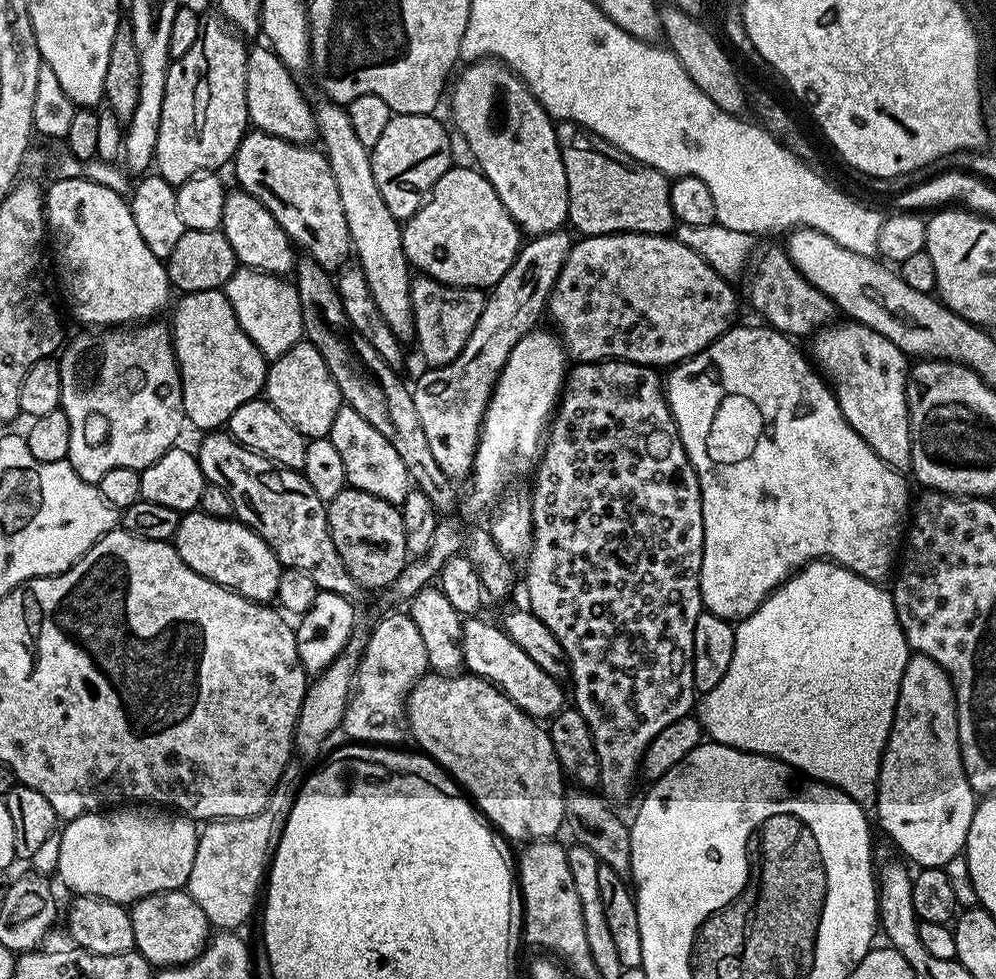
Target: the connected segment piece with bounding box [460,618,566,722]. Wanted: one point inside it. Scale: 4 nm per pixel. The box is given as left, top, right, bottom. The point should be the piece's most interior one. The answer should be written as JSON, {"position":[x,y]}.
{"position":[488,651]}

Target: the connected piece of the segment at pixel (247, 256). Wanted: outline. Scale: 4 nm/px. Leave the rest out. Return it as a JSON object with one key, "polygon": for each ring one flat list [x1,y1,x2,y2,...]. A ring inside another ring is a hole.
{"polygon":[[243,190,235,191,229,191,225,195,219,231,224,233,226,242,230,242,237,261,243,267,254,268,257,272,287,277,295,269,298,259,292,241,284,233,282,226,278,226,274,214,270,214,270,210,266,210,266,206,258,202,258,198,246,194]]}

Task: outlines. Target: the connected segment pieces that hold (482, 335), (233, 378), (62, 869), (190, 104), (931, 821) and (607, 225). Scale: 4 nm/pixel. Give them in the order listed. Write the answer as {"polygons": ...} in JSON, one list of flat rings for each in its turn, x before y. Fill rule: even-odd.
{"polygons":[[[565,229,529,239,506,272,485,297,481,318,467,339,462,353,442,367,427,368,412,384,414,408,439,468,454,482,472,474,480,426,492,389,517,342,533,331,547,309,549,294,573,248,574,240]],[[218,288,214,290,202,290,201,292,190,292,179,297,180,305,176,308,176,313,172,316,172,324,170,323,170,335,174,341,176,349,176,360,180,364,180,381,182,382,182,402,184,403,184,415,187,423,192,424,196,428,204,428,203,430,220,430,225,427,230,418,230,414,234,414,234,410,238,410,238,406,242,406,246,402,257,399,263,393,264,380,268,376,269,361,260,353,258,346,254,346,252,339,246,334,246,330,242,330,242,326,238,322,238,318,234,314,234,310,228,301,228,295]],[[116,806,111,810,88,812,63,825,56,872,76,896,97,896,131,906,150,894,175,892,187,885,194,866,197,839,197,821,160,806]],[[212,14,212,17,203,21,200,29,200,37,194,42,194,46,190,46,190,50,186,50,186,54,182,54,182,58,172,60,168,65,168,73,166,74,166,98,162,98,162,122,158,122,158,142,156,143,156,158,154,161,155,175,160,176,166,182,170,182,173,186,179,186,182,182,186,182,190,178,200,175,202,172,216,172,224,163,231,161,235,157,240,140,244,137,244,133,249,131,250,121,248,119,248,107,246,106,246,70,248,69,249,49,244,48,245,41,219,15]],[[909,655,906,670,902,674,898,706,894,710,890,738,884,747,880,763,880,785,876,791,874,811,880,815,884,832,900,847,900,852,917,869,947,869,955,856,964,851,964,843,970,834,970,822,976,813,977,793,972,791,962,766,956,695,952,689,952,677,929,656]],[[556,124,556,141,562,154,568,187,568,224,580,231,581,237,613,236,619,232,637,232,663,236,677,223,670,206,669,177,646,166,618,146,594,136,578,124]]]}

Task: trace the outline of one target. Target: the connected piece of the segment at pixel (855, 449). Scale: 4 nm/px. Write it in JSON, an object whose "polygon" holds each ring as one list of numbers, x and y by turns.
{"polygon":[[733,326,727,332,723,332,720,337,715,340,706,350,702,350,696,356,684,360,681,364,675,365,671,369,672,372,663,381,664,392,668,402,668,409,672,412,672,417,676,423,676,429,680,435,682,446,686,450,688,460,694,466,694,470,698,474,698,482,700,483,700,501,702,502,702,526,704,527,704,553,702,554,702,570,700,571,700,602,707,611,713,612,716,616,721,616,723,620,731,620,739,622,745,616,751,616,754,610,758,610,760,603,775,592,780,585,784,584,792,576,795,576,800,569,806,567,807,564,813,564,815,560,827,560,833,564,841,564,843,568,848,568,854,574,858,574,862,578,866,578,870,582,878,585,885,583,884,579,893,575,894,569,898,564,898,557,902,552,902,541,906,535,906,521,910,516,910,496,908,500,908,484,904,481,905,477,896,469,891,468,886,462,882,462,882,458,878,458,878,454,874,454,874,450,869,446,862,437,860,437,850,425,846,422,846,418,842,414,842,410,838,406,836,396,832,389,828,387,825,377,814,367,813,361,807,355,804,356,795,348,793,341,785,336,783,332,777,332,774,328,767,326,759,326,760,328,740,328,741,326]]}

